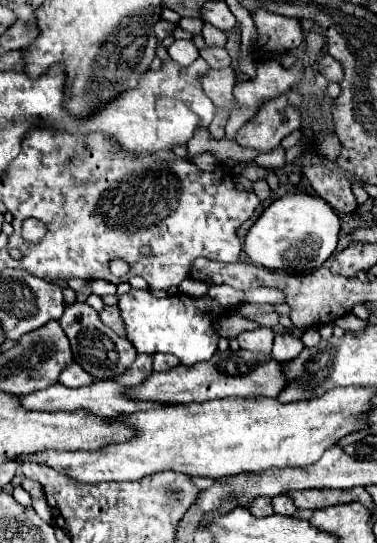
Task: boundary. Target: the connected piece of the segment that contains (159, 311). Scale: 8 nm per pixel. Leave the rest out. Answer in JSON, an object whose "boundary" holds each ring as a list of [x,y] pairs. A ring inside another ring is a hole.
{"boundary":[[[212,285],[204,297],[188,297],[178,293],[164,299],[154,297],[148,289],[130,289],[130,293],[118,295],[118,309],[126,327],[126,337],[138,353],[172,353],[182,365],[196,365],[200,361],[208,361],[218,349],[218,337],[212,329],[218,315],[236,305],[282,303],[282,299],[284,293],[278,289],[248,289],[248,293],[244,293],[228,285]]]}

